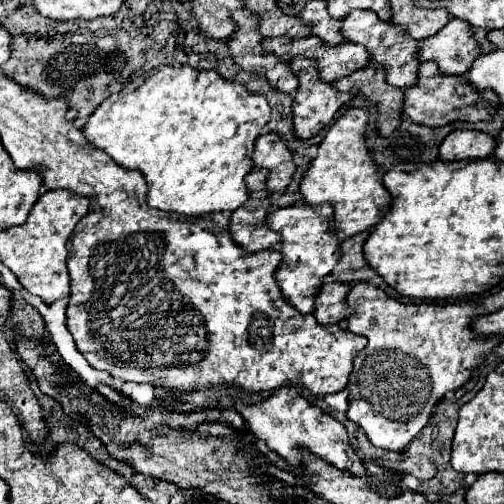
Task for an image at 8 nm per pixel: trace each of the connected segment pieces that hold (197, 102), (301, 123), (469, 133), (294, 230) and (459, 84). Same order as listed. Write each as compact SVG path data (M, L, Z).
M160 66L160 68L154 68L146 74L142 74L140 78L136 78L134 82L130 82L124 90L112 94L108 100L104 100L92 114L90 118L86 120L86 124L82 126L82 134L84 138L104 150L106 154L112 156L112 160L128 170L140 170L146 178L146 184L148 184L148 206L150 208L158 208L158 210L166 210L166 212L176 212L176 214L184 214L184 216L192 216L192 218L198 218L198 216L204 216L206 212L234 212L236 208L240 208L246 198L248 198L248 190L244 186L244 176L252 170L252 146L254 146L254 140L260 136L262 128L268 124L270 120L270 106L266 102L264 96L260 94L252 94L248 92L242 84L236 84L232 80L224 80L218 72L212 72L212 70L206 70L206 72L200 72L200 70L194 70L190 66L180 66L180 68L172 68L172 66Z
M298 78L298 88L292 102L296 138L308 140L316 136L326 124L330 124L338 108L352 98L352 92L338 92L320 78L314 78L310 82L300 82Z
M452 130L440 144L440 160L478 160L488 158L496 140L478 130Z
M288 206L278 208L266 216L266 226L280 234L280 254L282 262L276 270L276 282L282 296L300 312L310 314L314 310L314 296L322 286L322 278L332 272L340 258L340 236L334 230L332 206Z
M422 62L418 82L408 90L404 90L402 116L424 126L444 126L454 120L468 120L468 122L490 120L490 116L496 112L498 106L500 104L494 92L488 90L484 94L476 94L476 90L472 90L472 86L464 76L444 76L438 72L438 66L434 66L434 62Z

